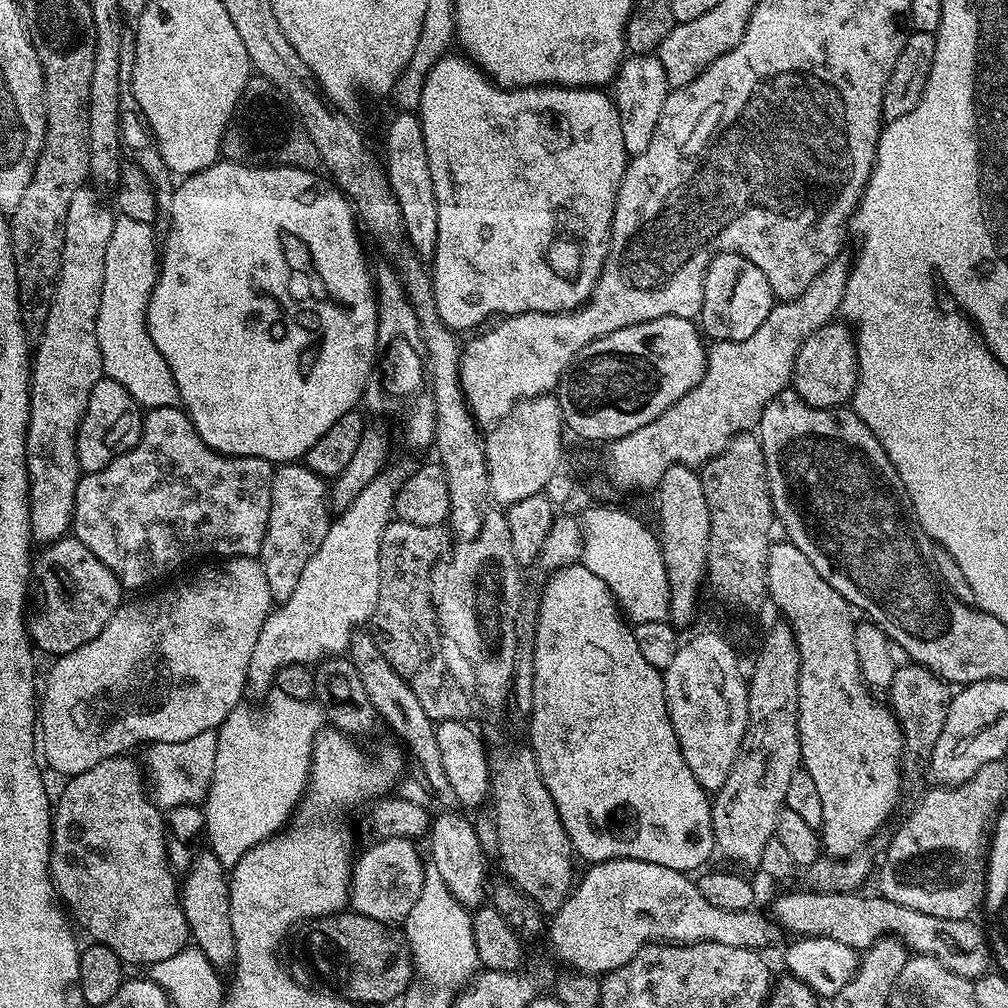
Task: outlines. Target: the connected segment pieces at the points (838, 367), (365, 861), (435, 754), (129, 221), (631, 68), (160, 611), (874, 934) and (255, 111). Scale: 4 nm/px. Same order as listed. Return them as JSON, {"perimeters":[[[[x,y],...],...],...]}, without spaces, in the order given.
{"perimeters":[[[[833,322],[814,330],[798,350],[792,367],[791,391],[797,392],[806,402],[815,408],[838,408],[851,401],[858,382],[858,358],[856,357],[856,333],[847,323]]],[[[386,838],[372,842],[368,852],[355,857],[350,885],[351,911],[366,918],[374,918],[379,924],[396,926],[403,922],[422,894],[422,882],[426,860],[420,857],[417,845],[406,838]]],[[[364,630],[359,633],[358,639],[349,647],[348,659],[358,673],[358,678],[365,687],[366,696],[375,706],[377,715],[388,722],[393,732],[404,740],[403,747],[409,750],[411,756],[418,762],[422,774],[437,802],[438,808],[443,811],[457,811],[460,808],[458,794],[447,781],[446,770],[443,769],[442,758],[436,738],[435,723],[429,719],[425,710],[419,705],[414,692],[406,685],[376,644],[375,635]]],[[[117,215],[114,222],[114,234],[110,238],[110,246],[106,246],[106,270],[102,278],[102,294],[96,315],[96,333],[98,334],[98,350],[102,354],[104,376],[118,382],[118,386],[126,386],[130,398],[134,398],[141,409],[175,408],[180,395],[174,382],[174,374],[162,358],[158,346],[148,333],[148,303],[156,285],[158,275],[158,241],[154,236],[152,225],[146,222],[134,222],[134,218]]],[[[629,55],[616,72],[615,88],[616,109],[622,122],[622,142],[629,157],[640,156],[642,150],[650,146],[650,138],[654,138],[654,126],[658,126],[658,118],[662,118],[662,106],[666,106],[670,91],[666,70],[662,68],[659,55]]],[[[234,556],[223,561],[221,568],[212,568],[209,572],[200,572],[193,580],[180,584],[177,588],[168,588],[157,596],[148,596],[145,600],[132,600],[121,603],[120,609],[113,614],[110,622],[86,646],[78,646],[78,650],[70,650],[64,656],[57,656],[51,661],[52,669],[48,672],[44,684],[42,680],[42,695],[38,700],[38,744],[42,749],[42,760],[49,764],[58,775],[71,778],[98,766],[111,756],[122,756],[131,753],[131,748],[139,744],[149,746],[153,743],[183,742],[193,738],[202,731],[219,729],[224,721],[236,708],[241,707],[243,696],[246,696],[248,683],[248,667],[250,654],[254,654],[254,646],[258,642],[258,634],[262,634],[262,622],[266,622],[269,612],[274,607],[270,594],[270,586],[266,583],[266,570],[259,559],[250,556]]],[[[811,890],[812,892],[788,892],[785,896],[780,896],[772,904],[772,909],[770,909],[770,915],[777,924],[780,925],[781,929],[785,933],[793,932],[791,935],[793,937],[799,938],[802,936],[825,936],[826,938],[834,938],[838,942],[846,942],[846,946],[857,950],[866,950],[870,947],[871,944],[876,944],[880,940],[885,938],[897,938],[903,941],[905,945],[909,948],[909,951],[916,953],[917,955],[925,955],[934,957],[936,960],[942,962],[950,970],[954,970],[956,974],[962,974],[963,977],[966,977],[971,980],[977,980],[982,976],[987,975],[987,972],[991,969],[992,966],[992,953],[991,945],[987,940],[987,933],[985,929],[980,928],[978,925],[974,924],[971,919],[946,919],[946,918],[937,918],[930,914],[922,914],[921,911],[910,910],[909,907],[898,906],[898,902],[890,902],[885,896],[879,894],[873,894],[873,896],[860,896],[864,894],[857,894],[856,892],[833,892],[831,890]]],[[[259,74],[253,75],[244,87],[242,98],[236,103],[236,112],[220,140],[220,150],[223,159],[232,160],[235,164],[313,170],[321,167],[320,155],[310,134],[306,134],[306,126],[302,126],[284,95]]]]}

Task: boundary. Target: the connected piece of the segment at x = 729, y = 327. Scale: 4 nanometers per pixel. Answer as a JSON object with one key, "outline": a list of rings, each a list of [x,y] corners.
{"outline":[[[722,252],[710,262],[705,276],[705,294],[698,317],[699,327],[709,341],[745,340],[766,322],[766,314],[770,314],[774,297],[770,290],[770,282],[766,282],[766,274],[754,266],[745,256],[738,253]]]}

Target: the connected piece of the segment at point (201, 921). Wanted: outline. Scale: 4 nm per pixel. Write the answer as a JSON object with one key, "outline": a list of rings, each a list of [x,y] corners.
{"outline":[[[197,851],[193,855],[192,864],[183,873],[182,883],[178,888],[180,905],[188,923],[191,943],[200,948],[202,954],[206,954],[206,958],[210,958],[210,962],[217,970],[228,970],[233,967],[236,958],[234,930],[230,922],[230,876],[226,871],[226,864],[224,868],[223,862],[216,857],[219,855],[215,851],[207,851]]]}

